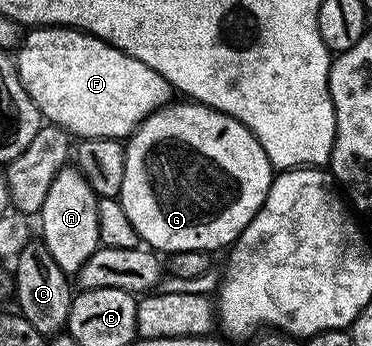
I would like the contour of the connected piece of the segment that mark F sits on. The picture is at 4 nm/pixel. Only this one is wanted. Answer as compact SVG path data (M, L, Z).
M34 26L23 35L22 47L17 49L18 77L28 90L32 102L40 110L43 121L56 124L71 137L91 140L112 138L125 141L158 108L164 108L172 100L170 83L152 66L144 66L136 58L124 54L116 46L78 28Z

